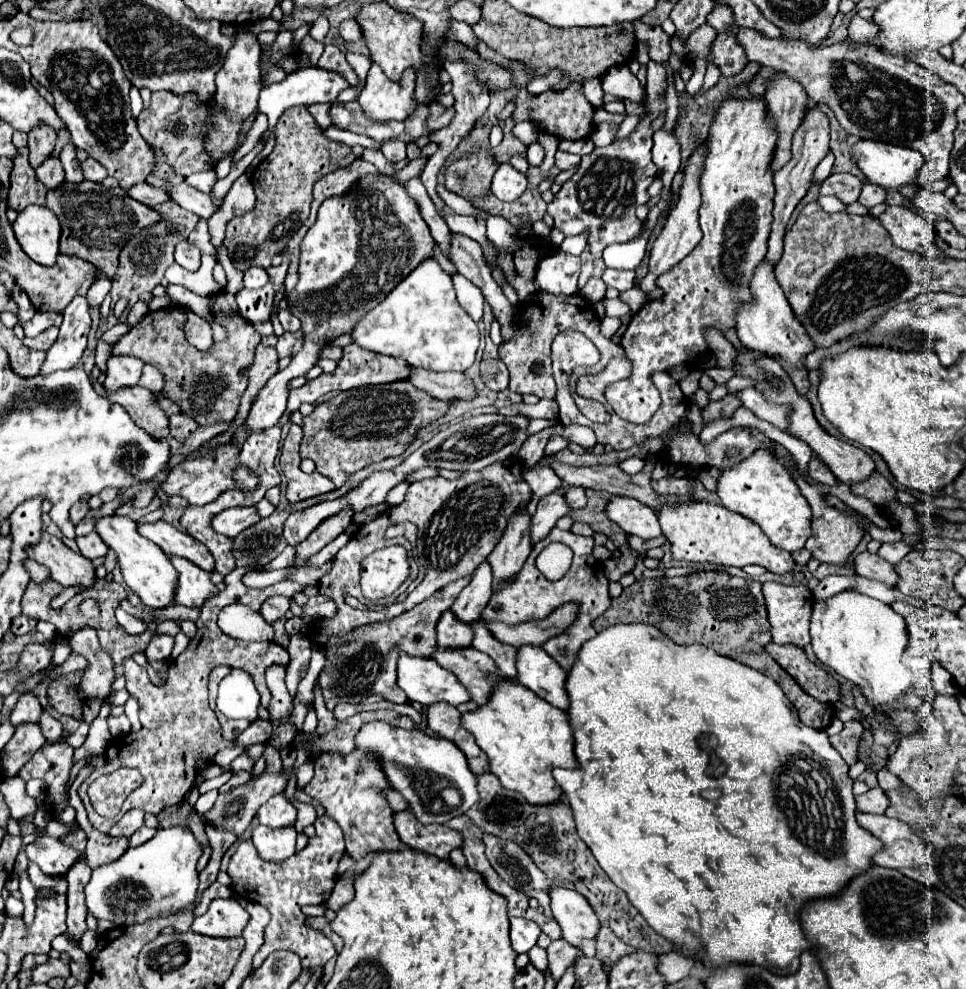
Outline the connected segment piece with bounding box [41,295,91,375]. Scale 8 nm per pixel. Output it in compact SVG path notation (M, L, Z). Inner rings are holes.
M77 295L71 305L63 311L63 315L65 319L61 323L59 337L47 351L47 357L41 365L41 375L75 367L87 347L87 333L91 327L87 299Z

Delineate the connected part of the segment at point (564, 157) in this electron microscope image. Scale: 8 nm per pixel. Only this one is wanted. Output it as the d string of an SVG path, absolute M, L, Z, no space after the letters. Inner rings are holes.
M558 150L555 154L555 166L560 171L565 171L573 165L577 165L581 161L581 155L573 155L573 153L565 153L565 151Z

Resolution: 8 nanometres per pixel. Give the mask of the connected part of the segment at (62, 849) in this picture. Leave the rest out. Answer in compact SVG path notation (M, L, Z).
M37 837L31 845L25 847L27 859L37 863L45 875L67 873L75 861L83 859L83 853L61 843L53 837Z

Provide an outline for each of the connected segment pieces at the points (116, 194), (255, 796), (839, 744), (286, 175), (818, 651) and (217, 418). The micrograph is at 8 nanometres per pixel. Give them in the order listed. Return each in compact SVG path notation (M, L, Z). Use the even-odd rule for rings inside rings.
M83 181L81 185L63 183L59 189L47 193L47 209L51 209L61 223L61 253L81 257L95 267L99 267L107 277L117 273L119 251L129 241L131 235L139 233L143 227L161 221L161 215L151 207L127 197L121 187L105 189L101 183Z
M263 771L257 777L251 777L245 785L239 785L227 793L221 793L215 807L201 815L203 821L211 821L215 825L225 827L227 831L233 831L241 835L251 819L257 815L257 809L267 803L273 795L281 793L287 785L287 775L283 771L267 773Z
M849 721L845 723L845 729L835 735L833 747L839 751L839 755L845 759L847 765L855 765L857 759L857 749L859 749L859 737L863 733L863 725L859 721Z
M307 107L287 109L277 125L275 149L251 173L251 183L257 195L255 207L241 217L233 217L227 225L225 247L233 265L239 271L247 271L253 265L263 269L271 267L271 259L307 221L313 185L323 175L347 167L355 159L357 155L351 147L323 135Z
M841 591L827 601L815 601L811 615L811 647L815 657L859 687L867 703L885 715L883 729L895 735L909 737L919 731L919 715L911 707L899 705L899 699L911 689L909 671L901 657L909 637L905 619L887 603L855 591ZM889 707L889 709L885 709Z
M177 307L147 313L127 335L123 335L111 349L111 355L133 355L143 363L157 367L163 373L163 397L175 401L181 413L189 413L199 425L213 425L231 421L241 403L241 395L247 389L245 369L251 367L255 347L261 335L251 321L239 315L213 315L213 319L227 331L223 343L213 343L211 349L199 351L185 339L187 315Z

